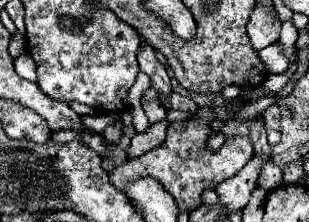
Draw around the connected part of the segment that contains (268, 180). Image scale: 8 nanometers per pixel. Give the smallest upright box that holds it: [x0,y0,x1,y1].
[258,162,282,190]

